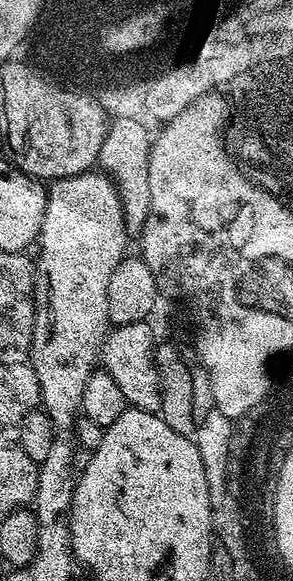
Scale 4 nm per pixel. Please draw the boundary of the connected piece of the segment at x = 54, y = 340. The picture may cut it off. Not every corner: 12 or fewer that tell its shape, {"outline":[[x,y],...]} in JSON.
{"outline":[[112,176],[48,186],[31,360],[72,430],[131,234]]}

